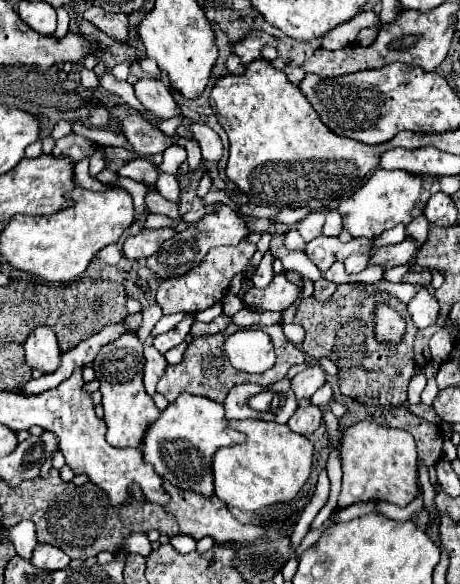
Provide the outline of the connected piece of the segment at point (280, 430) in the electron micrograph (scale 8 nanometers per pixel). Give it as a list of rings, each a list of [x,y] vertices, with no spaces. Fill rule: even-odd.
[[[227,421],[233,429],[247,435],[247,441],[233,447],[223,447],[215,453],[213,477],[215,477],[215,495],[225,501],[229,507],[241,511],[257,511],[261,507],[291,501],[307,481],[313,461],[313,445],[307,437],[291,431],[287,425],[273,421]],[[257,475],[257,477],[245,477]]]

